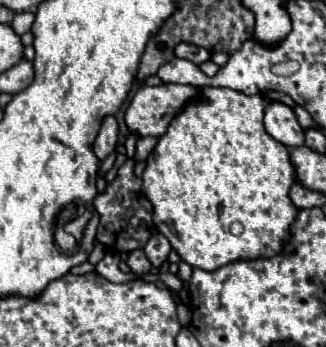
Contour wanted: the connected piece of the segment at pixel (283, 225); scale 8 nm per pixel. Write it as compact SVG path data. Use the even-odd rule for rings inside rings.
M200 88L200 92L204 92L202 98L190 102L190 104L184 108L184 112L180 112L180 114L172 120L168 132L166 132L164 136L160 136L154 152L148 156L148 164L146 164L146 170L144 170L144 174L142 174L142 182L144 182L142 192L146 194L146 198L148 198L148 200L152 202L152 206L154 206L154 226L158 228L160 234L164 234L164 236L168 238L170 246L178 252L178 256L180 256L186 264L190 264L192 268L206 270L206 272L214 272L214 270L218 270L220 266L226 266L226 264L236 262L236 260L274 258L274 256L278 256L278 254L284 252L286 244L288 244L290 238L292 238L290 228L292 228L292 224L294 224L294 220L296 220L296 216L298 216L298 208L292 204L292 200L290 200L290 196L288 196L290 186L292 186L294 180L296 180L296 168L294 168L294 164L292 164L292 160L290 160L290 152L288 152L288 148L286 148L284 144L276 142L276 140L274 140L272 136L268 136L266 130L264 130L264 110L266 110L266 106L268 106L268 98L266 98L264 94L246 96L246 94L240 94L240 92L230 90L230 88ZM234 222L240 222L240 224L242 224L242 232L240 232L240 234L232 234L230 228L232 228Z

